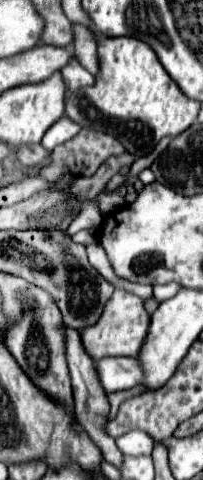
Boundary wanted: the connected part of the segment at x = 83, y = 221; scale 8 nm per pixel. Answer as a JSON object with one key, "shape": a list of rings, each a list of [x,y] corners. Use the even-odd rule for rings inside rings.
{"shape":[[[87,202],[87,204],[85,204],[85,210],[81,210],[79,216],[77,216],[77,218],[71,222],[71,226],[67,228],[67,234],[73,236],[73,234],[77,234],[79,230],[99,228],[101,222],[103,222],[103,216],[97,212],[97,208],[95,208],[91,202]]]}

